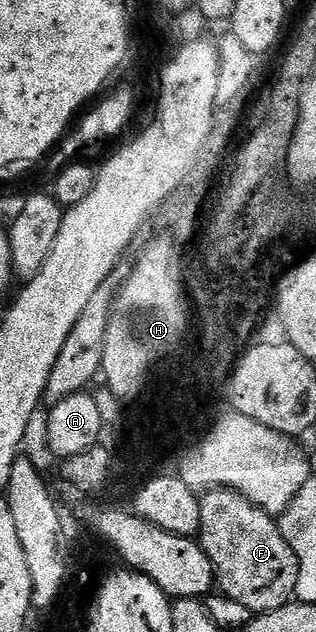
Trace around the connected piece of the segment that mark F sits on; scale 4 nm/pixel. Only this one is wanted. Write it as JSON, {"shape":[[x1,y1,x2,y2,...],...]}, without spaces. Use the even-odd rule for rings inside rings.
{"shape":[[212,489,201,494,198,524,200,544,214,568,217,588,225,596,248,607,252,615,290,604,296,591,298,560,271,514,232,489]]}

